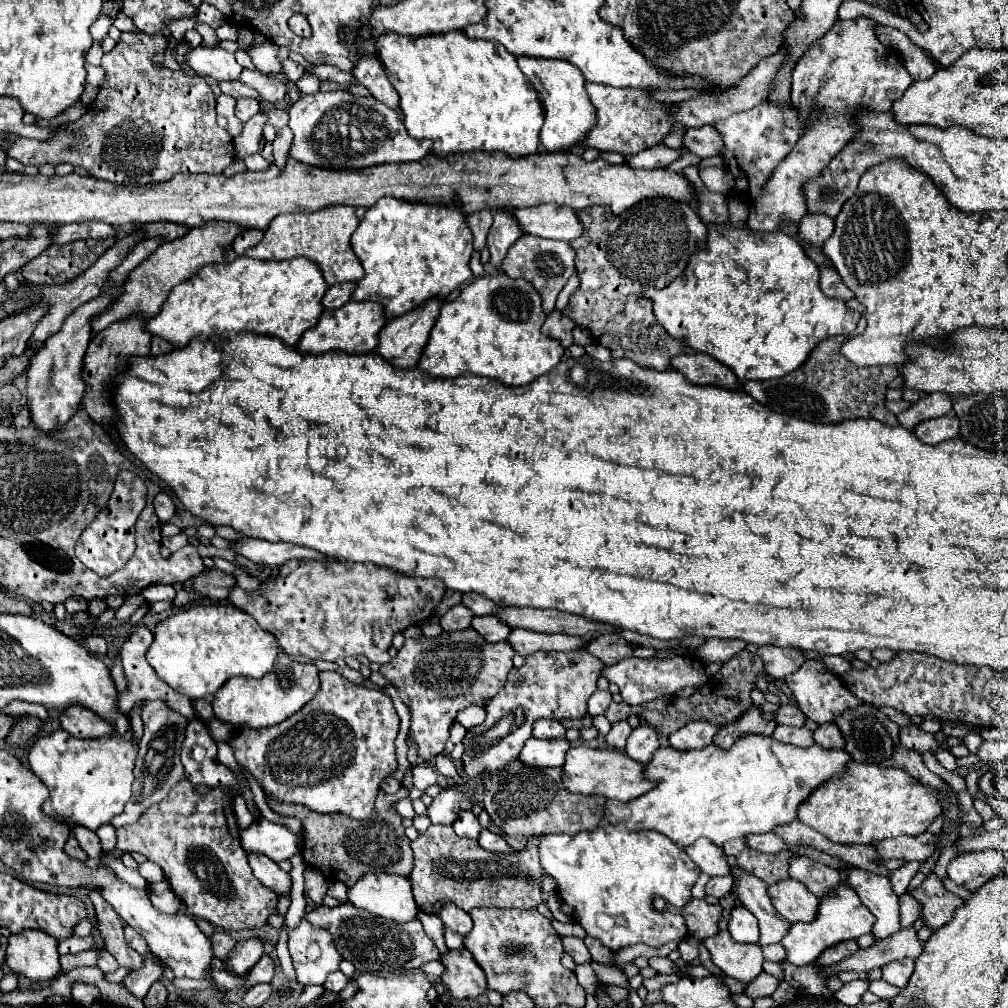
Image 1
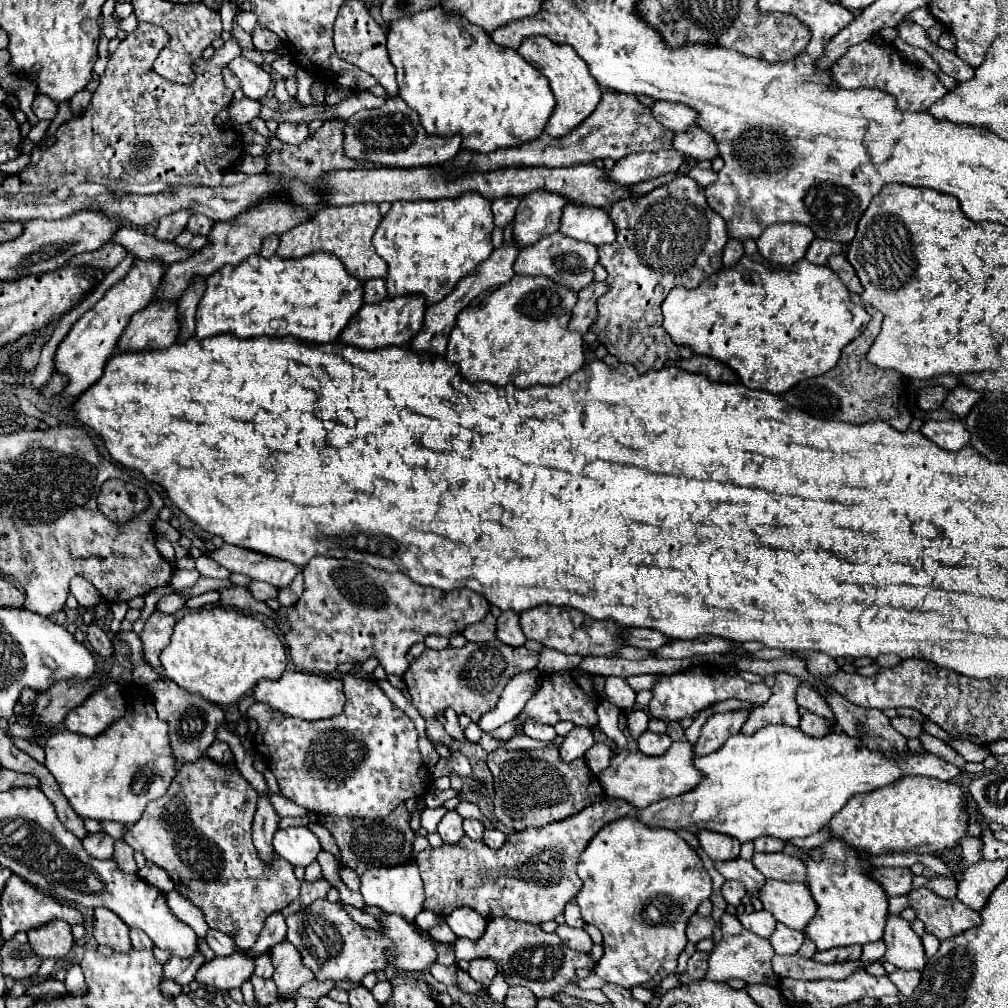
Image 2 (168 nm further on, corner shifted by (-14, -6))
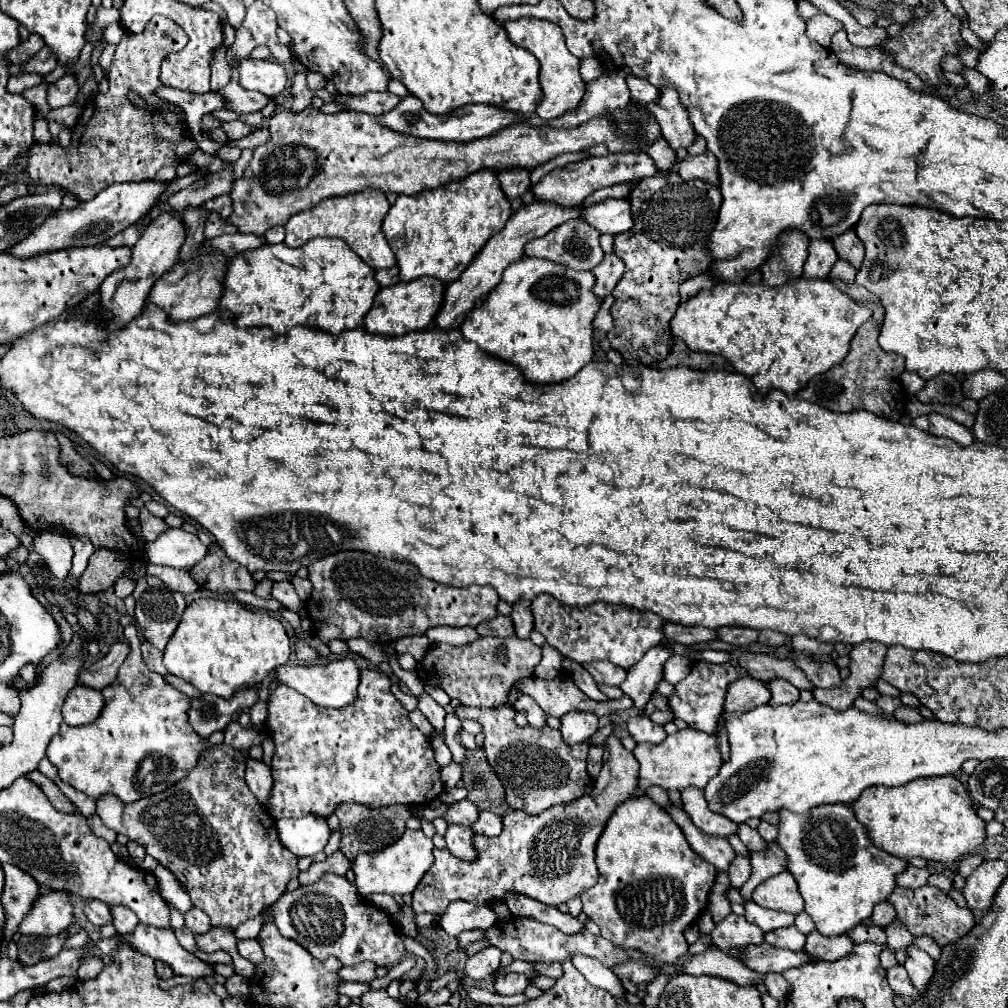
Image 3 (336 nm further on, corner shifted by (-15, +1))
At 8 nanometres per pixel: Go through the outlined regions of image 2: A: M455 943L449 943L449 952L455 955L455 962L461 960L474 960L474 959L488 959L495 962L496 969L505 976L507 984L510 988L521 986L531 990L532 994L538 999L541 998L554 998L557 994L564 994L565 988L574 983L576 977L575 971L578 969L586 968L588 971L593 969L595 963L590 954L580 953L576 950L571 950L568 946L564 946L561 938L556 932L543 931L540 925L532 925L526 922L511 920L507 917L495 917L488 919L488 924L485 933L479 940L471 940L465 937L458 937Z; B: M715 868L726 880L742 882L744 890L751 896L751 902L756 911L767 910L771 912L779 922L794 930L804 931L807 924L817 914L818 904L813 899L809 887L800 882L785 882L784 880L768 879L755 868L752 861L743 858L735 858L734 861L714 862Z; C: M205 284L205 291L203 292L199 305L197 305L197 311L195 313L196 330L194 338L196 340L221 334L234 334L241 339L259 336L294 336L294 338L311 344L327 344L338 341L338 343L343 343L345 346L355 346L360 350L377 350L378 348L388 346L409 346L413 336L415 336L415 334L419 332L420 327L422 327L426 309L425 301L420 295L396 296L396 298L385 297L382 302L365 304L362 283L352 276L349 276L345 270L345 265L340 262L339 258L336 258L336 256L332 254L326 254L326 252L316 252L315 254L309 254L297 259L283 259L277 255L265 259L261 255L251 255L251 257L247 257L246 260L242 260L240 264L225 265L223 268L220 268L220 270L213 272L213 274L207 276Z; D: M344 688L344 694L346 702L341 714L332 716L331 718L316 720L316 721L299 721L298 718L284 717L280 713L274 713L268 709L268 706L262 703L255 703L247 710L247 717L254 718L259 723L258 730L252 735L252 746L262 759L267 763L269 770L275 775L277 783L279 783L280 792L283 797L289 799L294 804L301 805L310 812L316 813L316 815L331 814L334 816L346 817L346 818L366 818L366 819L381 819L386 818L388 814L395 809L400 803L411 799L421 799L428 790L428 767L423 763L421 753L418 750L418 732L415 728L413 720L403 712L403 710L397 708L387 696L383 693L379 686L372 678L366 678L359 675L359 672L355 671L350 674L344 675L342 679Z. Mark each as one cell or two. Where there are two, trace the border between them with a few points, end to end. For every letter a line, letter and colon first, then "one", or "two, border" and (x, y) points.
A: one
B: two, border (767, 878), (760, 893), (760, 901), (764, 908)
C: two, border (363, 302), (338, 335), (338, 340)
D: one

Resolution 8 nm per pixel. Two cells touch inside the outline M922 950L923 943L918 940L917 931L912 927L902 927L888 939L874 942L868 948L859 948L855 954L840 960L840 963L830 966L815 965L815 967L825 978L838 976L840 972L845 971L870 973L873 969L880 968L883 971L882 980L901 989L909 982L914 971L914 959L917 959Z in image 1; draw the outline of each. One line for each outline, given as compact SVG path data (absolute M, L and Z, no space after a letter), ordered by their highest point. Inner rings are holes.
M902 927L888 939L874 942L868 948L859 948L855 954L840 960L840 963L815 967L825 978L838 976L845 971L870 973L875 968L883 969L885 964L895 960L917 959L922 950L923 943L918 940L917 931L912 927Z
M905 958L889 962L882 971L882 980L901 989L907 985L913 974L914 959Z

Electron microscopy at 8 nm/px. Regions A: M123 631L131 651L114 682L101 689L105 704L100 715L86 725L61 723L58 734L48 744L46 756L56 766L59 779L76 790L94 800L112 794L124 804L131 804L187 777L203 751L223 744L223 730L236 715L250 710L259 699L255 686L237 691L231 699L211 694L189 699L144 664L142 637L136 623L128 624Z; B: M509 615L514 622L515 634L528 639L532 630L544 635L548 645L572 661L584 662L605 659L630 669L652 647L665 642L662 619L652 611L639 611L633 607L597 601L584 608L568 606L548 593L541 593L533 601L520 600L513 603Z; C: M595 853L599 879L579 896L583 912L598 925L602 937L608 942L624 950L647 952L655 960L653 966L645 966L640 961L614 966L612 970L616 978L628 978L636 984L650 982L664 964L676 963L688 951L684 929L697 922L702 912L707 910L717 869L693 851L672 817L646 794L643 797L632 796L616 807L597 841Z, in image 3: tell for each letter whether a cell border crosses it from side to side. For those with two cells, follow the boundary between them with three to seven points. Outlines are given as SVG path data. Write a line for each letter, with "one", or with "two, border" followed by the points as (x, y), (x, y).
A: two, border (191, 699), (188, 710), (191, 726), (203, 736), (222, 731)
B: two, border (531, 601), (530, 610), (535, 629)
C: one

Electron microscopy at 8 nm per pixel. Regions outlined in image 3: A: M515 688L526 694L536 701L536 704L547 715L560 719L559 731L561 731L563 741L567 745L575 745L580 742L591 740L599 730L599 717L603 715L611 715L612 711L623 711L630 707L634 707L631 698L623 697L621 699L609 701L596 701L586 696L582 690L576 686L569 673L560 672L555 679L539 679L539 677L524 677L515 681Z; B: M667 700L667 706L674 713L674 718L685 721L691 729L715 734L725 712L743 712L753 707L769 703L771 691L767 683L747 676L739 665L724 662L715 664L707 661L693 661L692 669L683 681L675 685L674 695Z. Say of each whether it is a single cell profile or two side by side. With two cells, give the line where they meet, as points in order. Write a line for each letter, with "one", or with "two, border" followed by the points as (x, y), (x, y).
A: two, border (558, 717), (571, 711), (589, 711), (598, 717)
B: two, border (746, 676), (738, 678), (727, 687), (723, 703), (725, 711)

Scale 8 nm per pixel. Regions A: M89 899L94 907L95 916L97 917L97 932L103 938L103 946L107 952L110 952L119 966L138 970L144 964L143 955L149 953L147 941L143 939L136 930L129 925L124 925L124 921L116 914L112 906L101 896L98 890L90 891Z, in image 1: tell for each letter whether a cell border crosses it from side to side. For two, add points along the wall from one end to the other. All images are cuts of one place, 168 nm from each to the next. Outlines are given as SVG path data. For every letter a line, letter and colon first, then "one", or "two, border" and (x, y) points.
A: two, border (124, 925), (123, 934), (125, 941), (142, 957)

